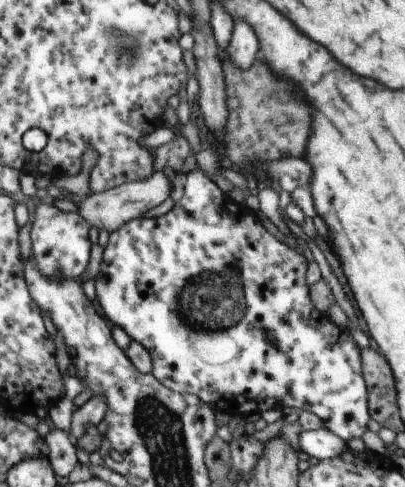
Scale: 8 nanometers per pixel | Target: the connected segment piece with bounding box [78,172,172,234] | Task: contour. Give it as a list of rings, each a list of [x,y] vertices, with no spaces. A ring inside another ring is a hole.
[[[156,172],[152,177],[142,181],[132,182],[120,187],[109,189],[102,193],[89,194],[78,205],[78,213],[97,229],[104,228],[109,234],[117,232],[132,220],[142,217],[145,212],[157,208],[172,196],[170,180],[162,172]]]

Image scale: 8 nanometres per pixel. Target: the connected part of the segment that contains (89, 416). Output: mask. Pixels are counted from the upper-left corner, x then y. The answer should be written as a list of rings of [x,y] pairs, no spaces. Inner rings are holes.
[[[96,394],[79,409],[74,410],[70,428],[71,440],[75,437],[79,441],[92,424],[97,425],[106,418],[109,409],[108,396]]]

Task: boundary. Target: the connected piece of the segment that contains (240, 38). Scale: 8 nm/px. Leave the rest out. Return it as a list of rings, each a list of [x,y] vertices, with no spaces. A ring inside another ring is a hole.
[[[235,21],[229,58],[241,69],[249,70],[261,58],[259,40],[255,30],[243,21]]]

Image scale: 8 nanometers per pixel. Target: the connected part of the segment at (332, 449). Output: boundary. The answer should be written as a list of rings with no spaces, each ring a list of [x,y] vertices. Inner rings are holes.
[[[331,429],[305,431],[300,434],[300,448],[304,456],[314,456],[319,461],[335,459],[347,449],[347,442]]]

